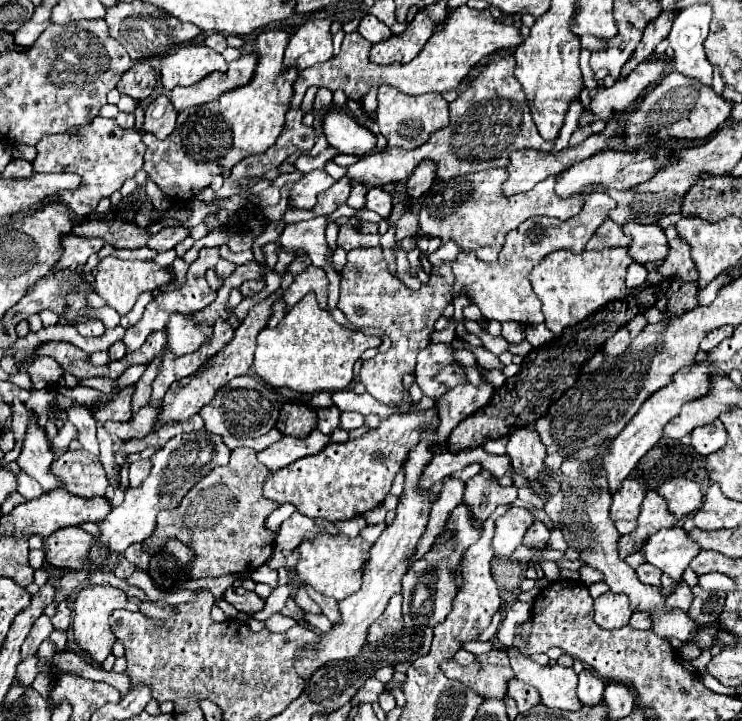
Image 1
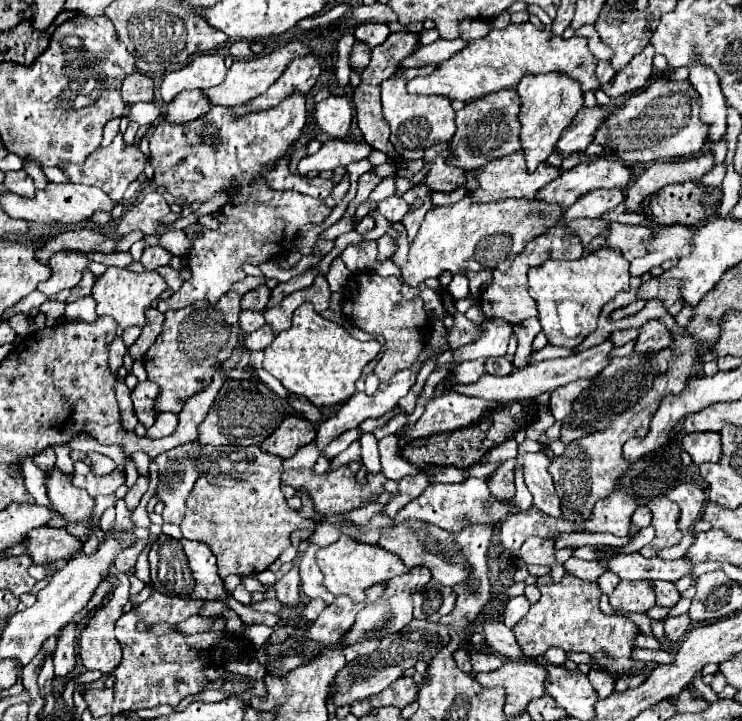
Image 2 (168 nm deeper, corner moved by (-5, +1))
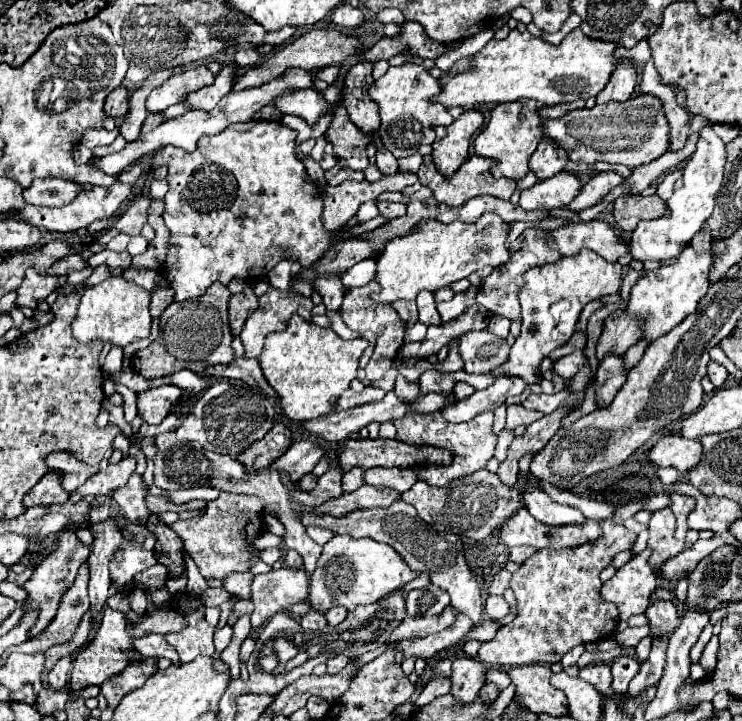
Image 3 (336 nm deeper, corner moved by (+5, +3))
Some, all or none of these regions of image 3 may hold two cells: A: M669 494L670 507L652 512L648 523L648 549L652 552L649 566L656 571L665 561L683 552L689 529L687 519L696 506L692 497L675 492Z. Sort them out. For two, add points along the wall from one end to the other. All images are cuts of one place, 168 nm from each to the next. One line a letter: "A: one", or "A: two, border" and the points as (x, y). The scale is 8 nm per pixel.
A: two, border (670, 507), (675, 518), (674, 535), (678, 539), (683, 540)

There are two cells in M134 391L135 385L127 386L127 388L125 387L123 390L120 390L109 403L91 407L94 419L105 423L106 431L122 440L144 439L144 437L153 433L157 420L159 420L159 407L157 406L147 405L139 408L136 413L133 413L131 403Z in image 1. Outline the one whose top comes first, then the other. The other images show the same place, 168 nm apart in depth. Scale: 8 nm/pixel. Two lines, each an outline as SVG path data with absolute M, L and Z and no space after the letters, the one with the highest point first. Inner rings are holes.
M135 385L127 386L120 390L109 403L91 407L94 419L99 422L112 421L113 423L129 423L133 419L132 400Z
M147 405L133 413L129 423L105 422L106 431L122 440L144 439L153 433L159 420L159 407Z

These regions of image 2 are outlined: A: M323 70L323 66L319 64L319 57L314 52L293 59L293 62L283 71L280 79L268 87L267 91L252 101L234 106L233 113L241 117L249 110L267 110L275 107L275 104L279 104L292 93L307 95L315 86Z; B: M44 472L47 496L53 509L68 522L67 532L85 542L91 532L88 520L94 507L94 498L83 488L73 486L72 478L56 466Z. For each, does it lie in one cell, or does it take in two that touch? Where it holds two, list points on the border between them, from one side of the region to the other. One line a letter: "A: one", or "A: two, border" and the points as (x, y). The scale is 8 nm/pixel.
A: one
B: one

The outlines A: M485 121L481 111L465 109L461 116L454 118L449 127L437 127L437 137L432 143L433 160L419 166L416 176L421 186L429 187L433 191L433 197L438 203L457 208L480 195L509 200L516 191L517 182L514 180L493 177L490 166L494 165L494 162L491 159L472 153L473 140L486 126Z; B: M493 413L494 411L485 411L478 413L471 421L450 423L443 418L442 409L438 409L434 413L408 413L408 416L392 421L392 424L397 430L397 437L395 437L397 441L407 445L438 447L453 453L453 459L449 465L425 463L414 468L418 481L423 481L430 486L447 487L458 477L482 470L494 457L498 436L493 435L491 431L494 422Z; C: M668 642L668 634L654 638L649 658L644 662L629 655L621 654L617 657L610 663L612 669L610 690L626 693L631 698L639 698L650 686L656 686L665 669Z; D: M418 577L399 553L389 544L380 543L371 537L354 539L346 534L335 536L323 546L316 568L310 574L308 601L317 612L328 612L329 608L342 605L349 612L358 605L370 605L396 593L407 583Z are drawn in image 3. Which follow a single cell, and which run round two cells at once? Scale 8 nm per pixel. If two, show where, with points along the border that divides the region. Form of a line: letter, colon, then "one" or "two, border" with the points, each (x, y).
A: two, border (471, 152), (450, 177), (444, 176), (432, 162)
B: one
C: two, border (640, 662), (636, 673), (627, 685), (626, 692)
D: one

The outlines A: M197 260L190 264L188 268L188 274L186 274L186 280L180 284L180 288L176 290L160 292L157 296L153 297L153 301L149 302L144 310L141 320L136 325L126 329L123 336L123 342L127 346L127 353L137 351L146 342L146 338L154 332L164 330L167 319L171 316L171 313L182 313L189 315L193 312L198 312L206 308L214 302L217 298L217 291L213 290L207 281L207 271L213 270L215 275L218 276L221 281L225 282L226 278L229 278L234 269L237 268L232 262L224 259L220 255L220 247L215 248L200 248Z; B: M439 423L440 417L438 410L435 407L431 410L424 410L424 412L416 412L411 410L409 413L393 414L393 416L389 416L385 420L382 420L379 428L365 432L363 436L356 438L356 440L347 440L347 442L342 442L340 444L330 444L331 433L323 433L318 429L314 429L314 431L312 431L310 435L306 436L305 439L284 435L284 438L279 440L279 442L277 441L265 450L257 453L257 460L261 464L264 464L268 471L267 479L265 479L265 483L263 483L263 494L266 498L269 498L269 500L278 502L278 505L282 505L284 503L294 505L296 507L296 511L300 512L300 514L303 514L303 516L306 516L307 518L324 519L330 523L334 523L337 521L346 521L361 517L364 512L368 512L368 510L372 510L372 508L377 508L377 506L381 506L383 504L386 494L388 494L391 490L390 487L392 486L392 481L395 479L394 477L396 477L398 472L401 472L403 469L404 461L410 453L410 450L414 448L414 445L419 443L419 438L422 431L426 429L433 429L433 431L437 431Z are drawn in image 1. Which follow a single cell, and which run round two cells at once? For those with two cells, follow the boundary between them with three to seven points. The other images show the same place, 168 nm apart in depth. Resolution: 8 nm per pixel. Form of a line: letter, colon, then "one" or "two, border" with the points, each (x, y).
A: one
B: two, border (329, 443), (316, 454), (301, 457), (287, 466), (268, 472)

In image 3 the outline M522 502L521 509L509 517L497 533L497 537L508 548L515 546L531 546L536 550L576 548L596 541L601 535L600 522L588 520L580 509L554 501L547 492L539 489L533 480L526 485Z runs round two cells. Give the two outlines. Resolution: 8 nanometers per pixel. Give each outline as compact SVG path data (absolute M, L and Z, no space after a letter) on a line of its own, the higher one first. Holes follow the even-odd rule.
M533 480L526 485L522 502L535 520L551 527L565 525L581 527L588 520L580 509L554 501L547 492L539 489Z
M523 505L509 517L497 533L497 537L508 548L531 546L536 550L576 548L596 541L600 535L600 522L587 520L581 527L573 525L551 527L535 520Z

